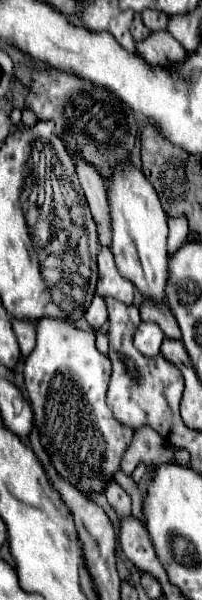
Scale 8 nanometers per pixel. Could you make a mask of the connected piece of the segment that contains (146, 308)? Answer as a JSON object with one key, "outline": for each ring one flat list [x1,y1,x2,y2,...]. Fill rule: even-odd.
{"outline":[[145,301,141,307,139,307,139,311,141,311,141,319,145,319,145,317,149,317,149,319,153,319,153,321,157,321,159,325,161,325,161,329,163,329,163,333,169,337,169,339,181,339,181,331,179,331,179,325,177,325,177,321,175,321,175,317,171,315,171,311,169,311,169,307,157,307,157,305,153,305,151,301]]}

